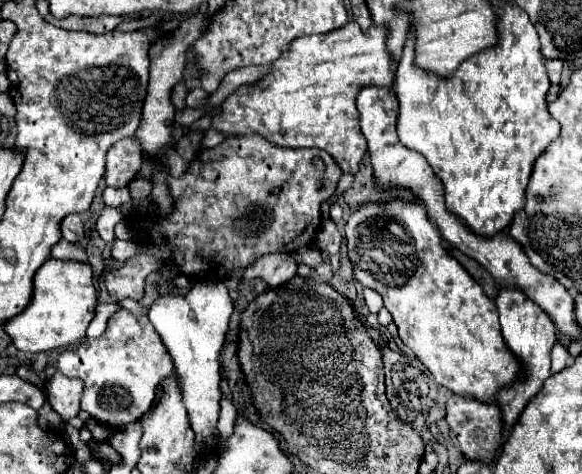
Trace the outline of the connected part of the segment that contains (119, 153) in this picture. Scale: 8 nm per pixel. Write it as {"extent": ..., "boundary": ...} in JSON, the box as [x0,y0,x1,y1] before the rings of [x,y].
{"extent":[105,137,143,187],"boundary":[[[135,137],[119,139],[107,151],[107,163],[105,163],[105,183],[113,187],[125,187],[129,181],[139,173],[143,165],[143,147]]]}

